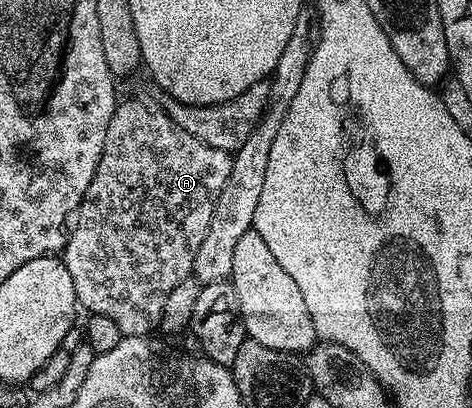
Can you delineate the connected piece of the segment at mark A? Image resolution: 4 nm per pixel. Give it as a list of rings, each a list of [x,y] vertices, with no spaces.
[[[119,100],[114,106],[114,114],[108,123],[108,135],[104,139],[104,151],[100,155],[96,175],[92,175],[92,183],[78,205],[72,228],[66,239],[64,260],[68,267],[68,275],[72,275],[72,287],[78,296],[77,304],[81,308],[83,305],[87,314],[108,315],[108,319],[113,319],[116,327],[120,327],[123,337],[146,337],[153,329],[157,330],[162,324],[162,312],[168,303],[168,295],[172,295],[176,285],[189,278],[194,272],[196,251],[200,251],[200,243],[204,243],[204,235],[208,235],[208,223],[212,223],[212,211],[216,211],[216,199],[220,199],[220,191],[224,191],[224,183],[228,183],[233,162],[233,156],[227,150],[213,149],[200,139],[196,139],[196,135],[188,135],[188,131],[181,129],[170,118],[165,108],[153,109],[146,101]]]

